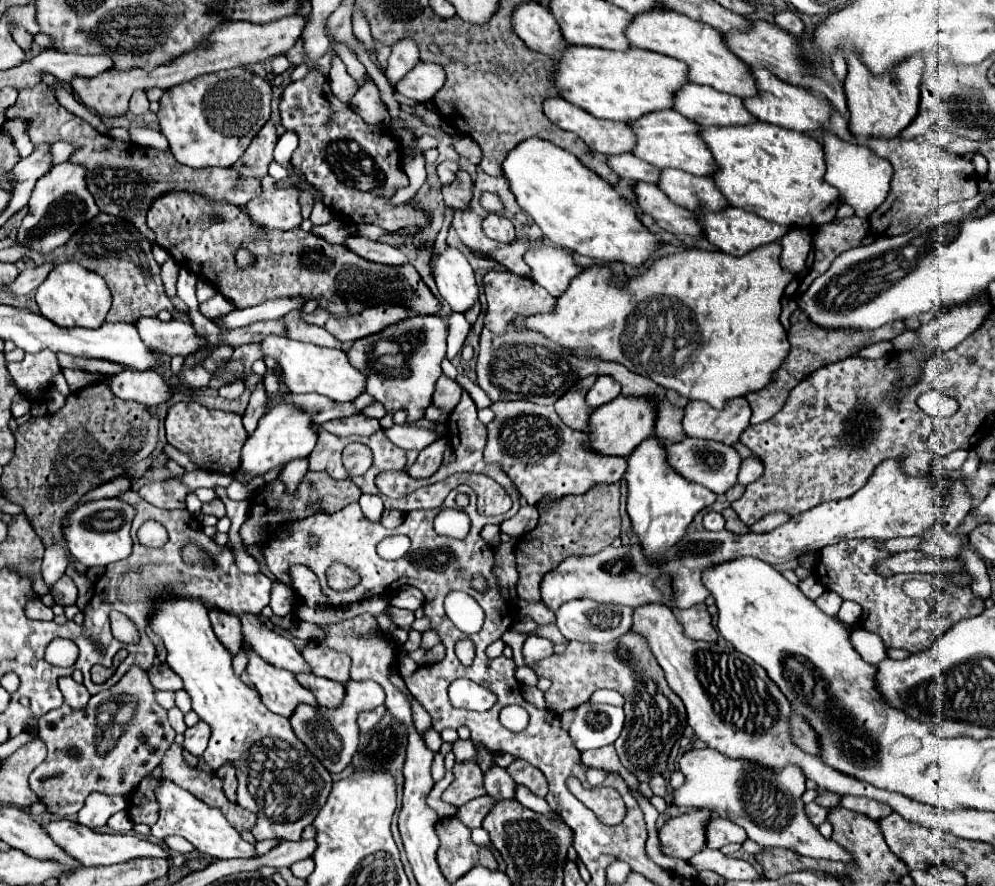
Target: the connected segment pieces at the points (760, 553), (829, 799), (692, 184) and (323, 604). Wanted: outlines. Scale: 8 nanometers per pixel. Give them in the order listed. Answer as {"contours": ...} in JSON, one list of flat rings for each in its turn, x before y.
{"contours":[[[887,459,873,471,869,483,859,489,855,495,841,499,841,501,827,501,821,503,801,515,791,517,785,525,757,535,745,533,735,535,729,531,695,531,687,533,677,547,667,553,663,571,673,577,675,595,673,607,693,607,703,603,709,595,701,581,701,571,707,565,729,561,741,555,757,557,765,563,785,563,801,555,803,551,819,551,825,545,839,543,841,539,863,539,863,537,877,537,877,539,893,539,893,537,907,537,917,535,921,537,923,531,933,527,945,515,943,495,939,493,941,481,933,483,933,473,925,473,921,477,905,475,901,469,901,459]],[[819,789,819,793,817,793,817,797,815,797,815,803,817,805,821,805,821,807,837,807,839,805,839,801,841,801,841,797,839,795,835,795,835,793,829,793,829,791,825,791,825,789]],[[661,169,659,189,677,205,689,211,717,211,727,207,725,197,719,193,711,177,697,177,677,169]],[[293,565,293,567,289,567,289,573,291,573,291,583,293,583,297,597,307,607,311,607,311,609,333,609,331,601,321,591,319,579,315,577,315,573,309,567]]]}

